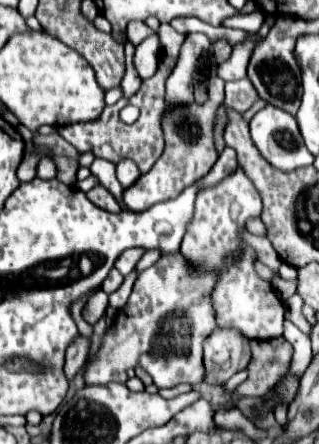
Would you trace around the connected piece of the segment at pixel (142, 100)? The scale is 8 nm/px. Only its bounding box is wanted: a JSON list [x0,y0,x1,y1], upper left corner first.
[57,54,173,174]

